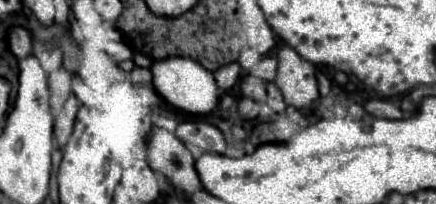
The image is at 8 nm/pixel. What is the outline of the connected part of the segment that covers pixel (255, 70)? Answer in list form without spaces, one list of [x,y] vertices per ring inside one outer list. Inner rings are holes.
[[[265,56],[265,58],[261,58],[261,60],[251,68],[251,74],[259,76],[259,78],[263,78],[263,80],[267,80],[267,82],[271,82],[271,80],[275,78],[275,66],[277,66],[275,58],[273,58],[273,56]]]

